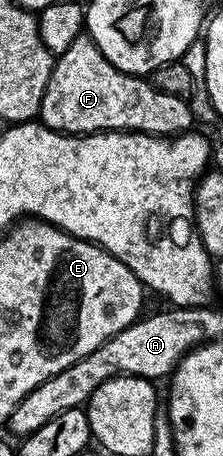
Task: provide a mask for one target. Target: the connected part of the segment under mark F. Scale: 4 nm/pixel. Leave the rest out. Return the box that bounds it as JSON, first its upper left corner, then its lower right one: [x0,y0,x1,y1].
[39,33,194,135]

